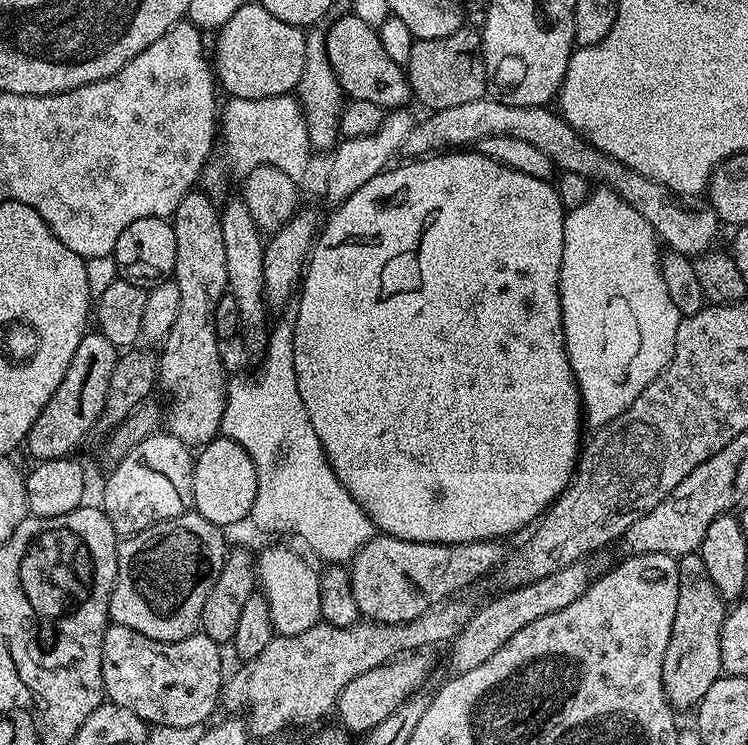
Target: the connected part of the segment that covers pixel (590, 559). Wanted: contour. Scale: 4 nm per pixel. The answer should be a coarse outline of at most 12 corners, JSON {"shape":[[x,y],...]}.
{"shape":[[583,556],[550,578],[502,592],[451,641],[459,673],[498,654],[604,575]]}

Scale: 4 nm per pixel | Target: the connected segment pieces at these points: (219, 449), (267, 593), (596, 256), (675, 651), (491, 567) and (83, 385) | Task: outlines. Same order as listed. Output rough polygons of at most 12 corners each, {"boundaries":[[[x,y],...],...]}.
{"boundaries":[[[221,434],[195,453],[192,503],[221,526],[247,521],[258,474]],[[286,548],[257,555],[273,629],[321,621],[320,575]],[[600,186],[564,217],[564,345],[593,429],[671,362],[656,233]],[[699,552],[679,557],[662,662],[673,709],[720,679],[726,601]],[[373,535],[350,561],[361,617],[405,624],[493,575],[499,541]],[[84,333],[28,431],[33,461],[71,457],[106,406],[118,349]]]}

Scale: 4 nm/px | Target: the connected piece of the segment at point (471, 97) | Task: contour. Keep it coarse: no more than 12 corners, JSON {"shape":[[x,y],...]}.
{"shape":[[482,36],[417,39],[406,71],[433,112],[483,100]]}

